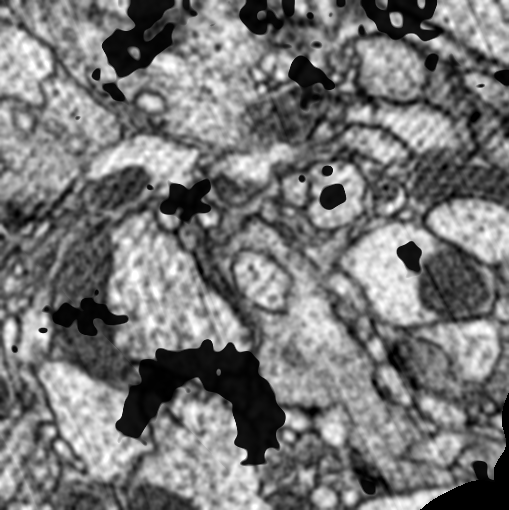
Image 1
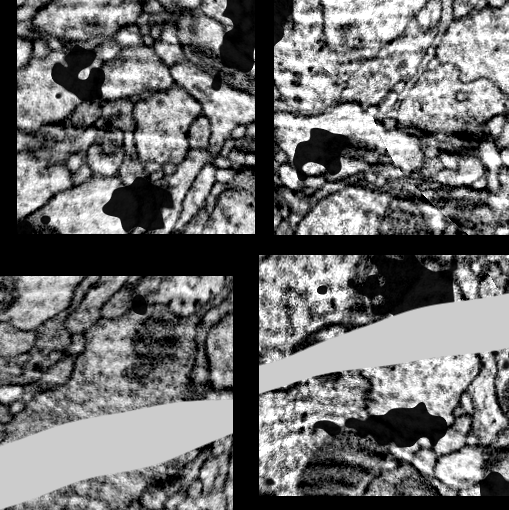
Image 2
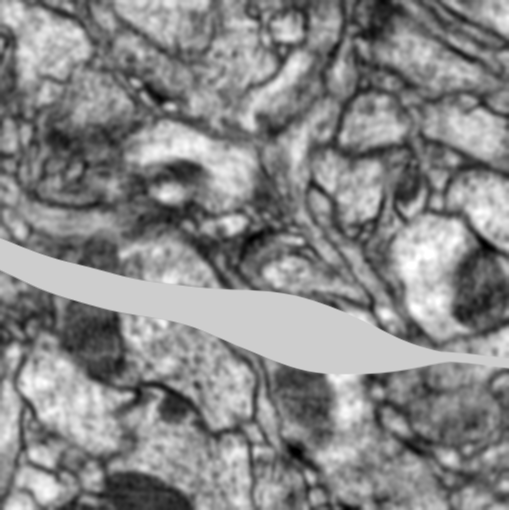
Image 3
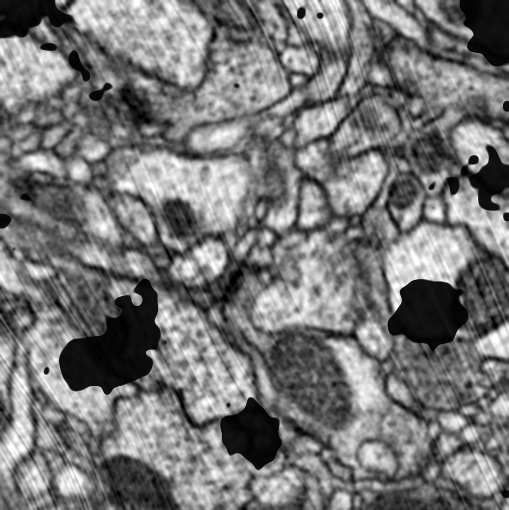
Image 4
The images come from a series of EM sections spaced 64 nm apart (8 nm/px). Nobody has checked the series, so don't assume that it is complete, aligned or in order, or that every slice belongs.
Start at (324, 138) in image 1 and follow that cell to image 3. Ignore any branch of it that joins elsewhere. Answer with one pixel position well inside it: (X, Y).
(342, 75)

